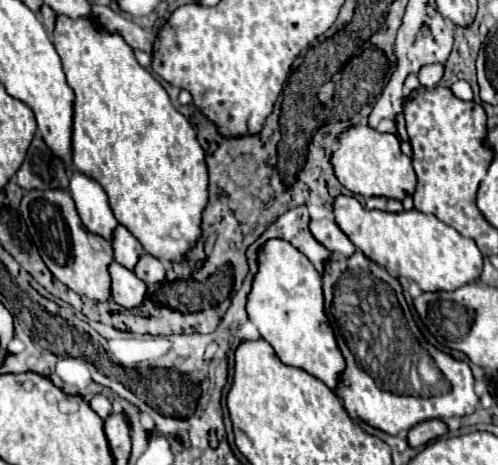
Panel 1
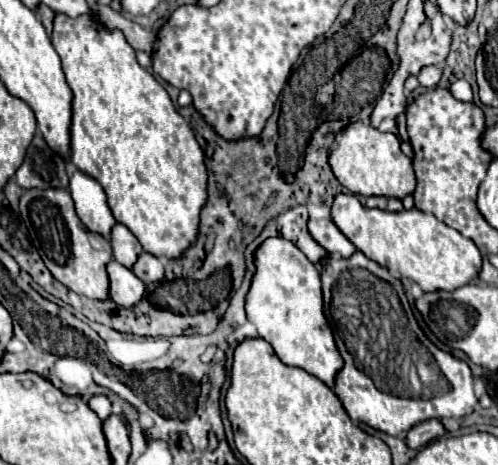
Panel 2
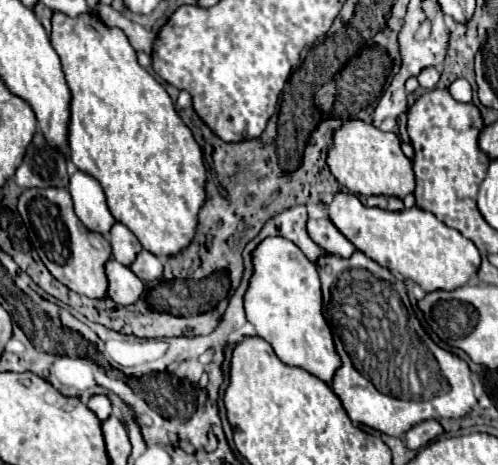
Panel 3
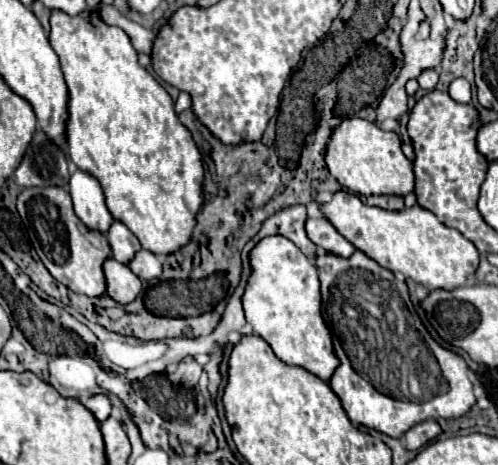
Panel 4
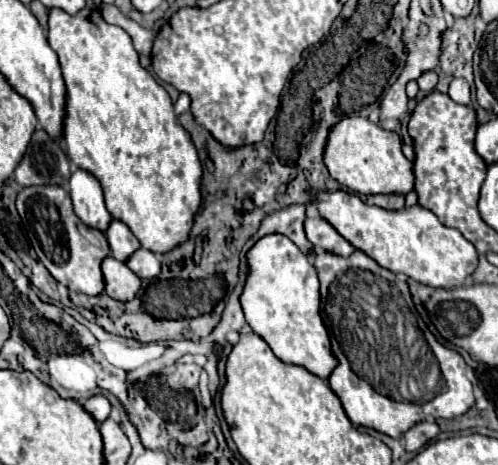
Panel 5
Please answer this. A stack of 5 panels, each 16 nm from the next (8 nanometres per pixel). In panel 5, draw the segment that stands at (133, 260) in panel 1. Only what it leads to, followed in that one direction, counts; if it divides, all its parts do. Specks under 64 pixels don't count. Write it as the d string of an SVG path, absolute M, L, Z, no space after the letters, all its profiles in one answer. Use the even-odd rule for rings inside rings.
M114 220L110 224L110 228L106 230L106 238L108 238L108 244L110 244L112 256L116 260L120 260L120 262L128 262L128 258L132 256L132 252L136 252L140 248L138 238L120 220Z

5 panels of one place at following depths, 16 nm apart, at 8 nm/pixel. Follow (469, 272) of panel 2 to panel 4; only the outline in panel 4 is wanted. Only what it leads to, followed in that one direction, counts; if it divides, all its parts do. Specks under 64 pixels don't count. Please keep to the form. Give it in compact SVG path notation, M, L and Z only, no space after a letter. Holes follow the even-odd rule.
M336 192L330 202L322 204L322 210L336 230L358 250L376 260L380 266L412 278L426 290L454 290L464 286L472 280L480 264L480 254L468 238L464 238L458 230L444 226L432 212L420 206L388 212L362 204L356 194Z

